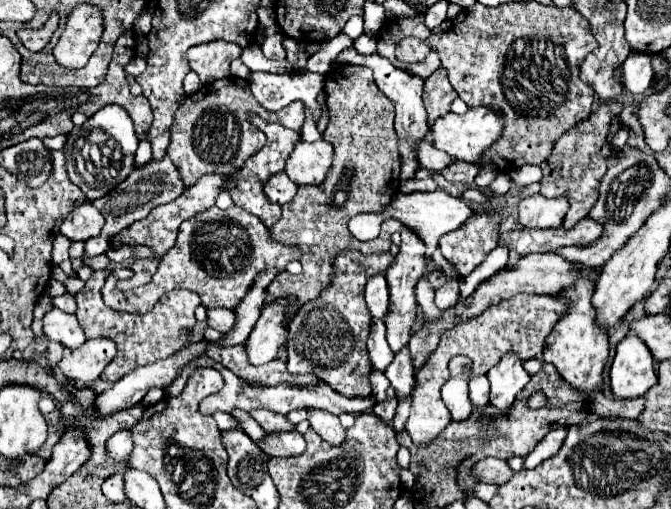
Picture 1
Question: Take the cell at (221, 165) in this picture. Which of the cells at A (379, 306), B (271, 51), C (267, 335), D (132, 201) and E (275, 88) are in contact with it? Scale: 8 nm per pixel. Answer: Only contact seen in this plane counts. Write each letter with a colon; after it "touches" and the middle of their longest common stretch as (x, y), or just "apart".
A: apart
B: apart
C: apart
D: touches (177, 171)
E: touches (270, 109)

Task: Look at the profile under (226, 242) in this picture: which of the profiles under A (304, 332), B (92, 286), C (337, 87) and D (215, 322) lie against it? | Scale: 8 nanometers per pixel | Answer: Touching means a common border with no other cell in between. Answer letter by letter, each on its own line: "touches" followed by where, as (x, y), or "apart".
A: apart
B: touches (153, 304)
C: touches (285, 244)
D: touches (221, 307)

